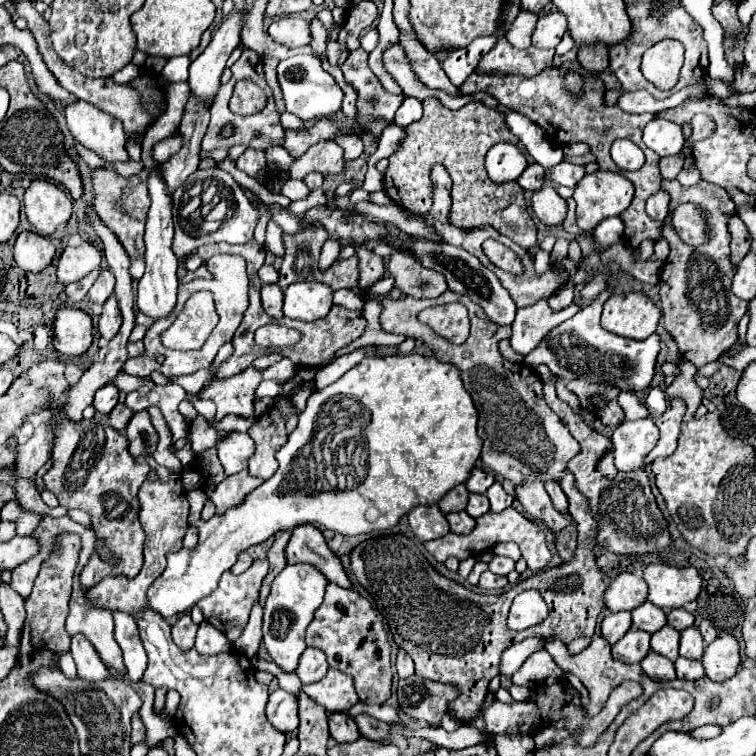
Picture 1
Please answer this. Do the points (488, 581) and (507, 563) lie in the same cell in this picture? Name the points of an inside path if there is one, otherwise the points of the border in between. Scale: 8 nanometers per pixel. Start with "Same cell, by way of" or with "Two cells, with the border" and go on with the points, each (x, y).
Two cells, with the border (488, 569), (491, 572), (493, 572), (493, 574), (507, 577)

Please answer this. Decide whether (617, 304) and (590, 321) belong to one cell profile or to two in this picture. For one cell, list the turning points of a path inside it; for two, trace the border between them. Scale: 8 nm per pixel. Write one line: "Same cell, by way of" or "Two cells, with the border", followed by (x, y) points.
Two cells, with the border (614, 294), (603, 304), (601, 326), (605, 330), (625, 338), (640, 341), (649, 338), (651, 334), (655, 333)

